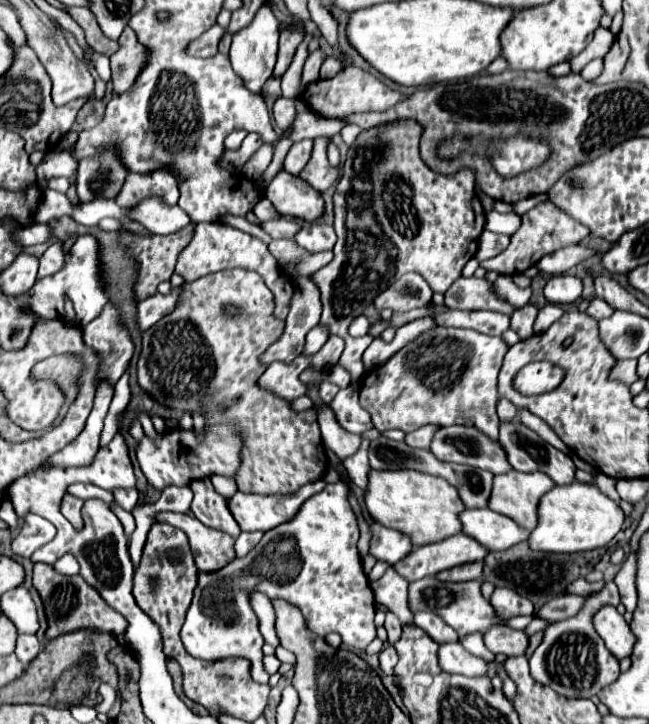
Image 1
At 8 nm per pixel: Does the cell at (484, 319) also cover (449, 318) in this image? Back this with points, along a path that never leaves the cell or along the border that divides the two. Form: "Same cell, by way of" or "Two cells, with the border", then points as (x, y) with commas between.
Same cell, by way of (473, 322)

